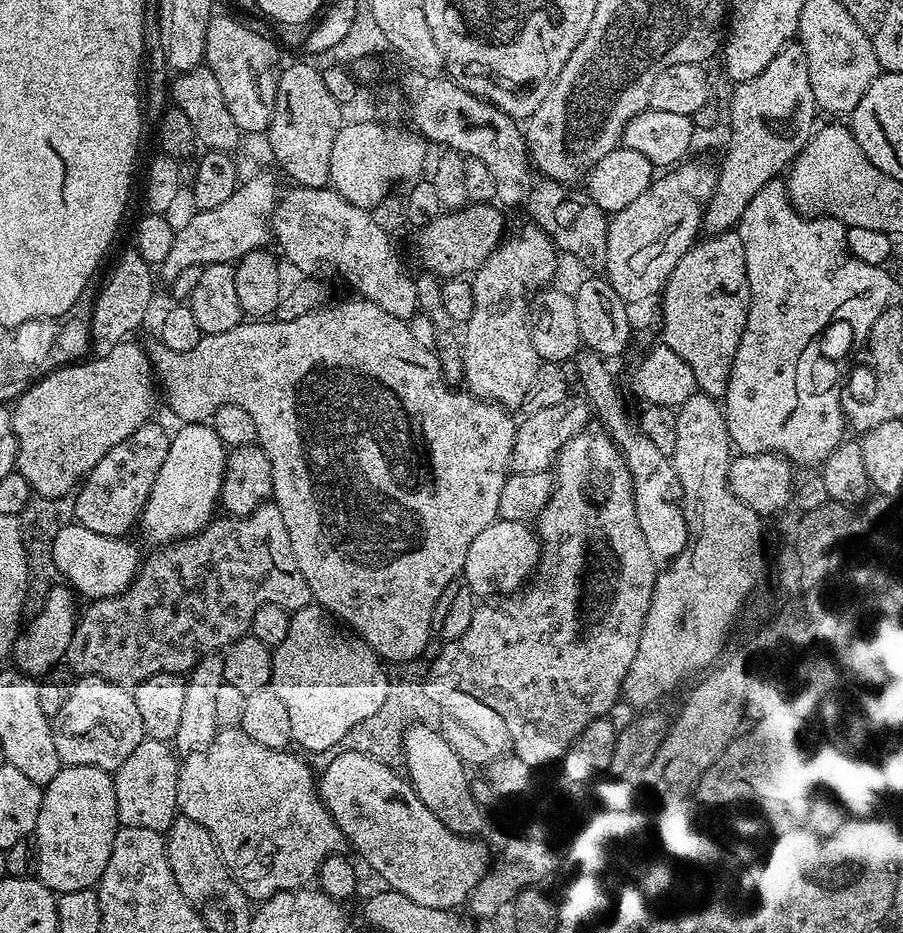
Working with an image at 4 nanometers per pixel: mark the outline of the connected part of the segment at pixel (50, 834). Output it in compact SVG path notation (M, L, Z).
M71 766L61 767L60 773L57 774L44 788L44 797L42 798L42 810L38 814L36 831L34 833L34 843L36 846L36 876L52 892L57 894L69 892L70 890L86 890L87 888L96 888L100 883L102 874L106 870L106 862L110 862L110 850L114 846L116 829L118 821L116 818L116 799L114 798L114 782L112 781L113 773L103 772L101 768L94 766Z

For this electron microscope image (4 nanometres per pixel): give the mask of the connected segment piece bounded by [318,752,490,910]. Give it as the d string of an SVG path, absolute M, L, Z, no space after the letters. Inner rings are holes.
M336 752L332 758L324 773L319 773L318 791L326 810L342 830L345 841L360 851L361 858L388 883L385 885L391 891L414 898L418 906L459 909L490 867L488 852L479 844L479 839L459 836L442 826L442 822L426 810L411 784L397 769L366 753Z

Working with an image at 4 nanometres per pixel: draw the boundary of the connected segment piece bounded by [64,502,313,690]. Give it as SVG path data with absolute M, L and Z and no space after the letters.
M265 502L259 504L249 516L221 515L219 518L209 520L207 526L194 536L189 536L182 540L174 540L170 544L157 547L152 553L143 557L142 563L136 570L136 576L128 585L127 592L121 592L119 596L104 596L100 600L91 601L88 609L79 613L76 621L76 629L70 638L70 646L66 650L64 660L67 667L71 668L77 677L81 676L101 676L103 680L109 680L115 684L121 684L123 688L129 690L142 683L146 678L154 678L154 674L163 672L175 672L177 674L187 674L201 656L208 656L212 652L220 652L227 649L228 645L241 640L249 635L254 618L254 610L263 604L277 604L287 608L289 613L294 613L300 608L313 603L310 594L310 586L306 586L306 578L302 578L302 570L298 570L298 562L294 562L294 550L290 550L290 534L286 534L286 522L282 522L282 514L278 510L275 502Z

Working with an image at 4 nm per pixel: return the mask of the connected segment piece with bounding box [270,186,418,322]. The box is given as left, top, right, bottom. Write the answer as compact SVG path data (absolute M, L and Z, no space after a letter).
M292 186L288 193L279 197L276 209L272 212L270 221L270 232L280 243L284 256L300 272L312 274L315 268L336 268L340 276L348 279L352 288L357 288L363 299L374 302L386 310L386 314L394 314L394 318L408 322L412 315L417 315L418 305L416 303L416 291L414 290L414 279L411 275L404 276L404 268L392 249L393 237L385 232L373 213L367 208L359 208L335 191L331 186L323 188L302 188Z

